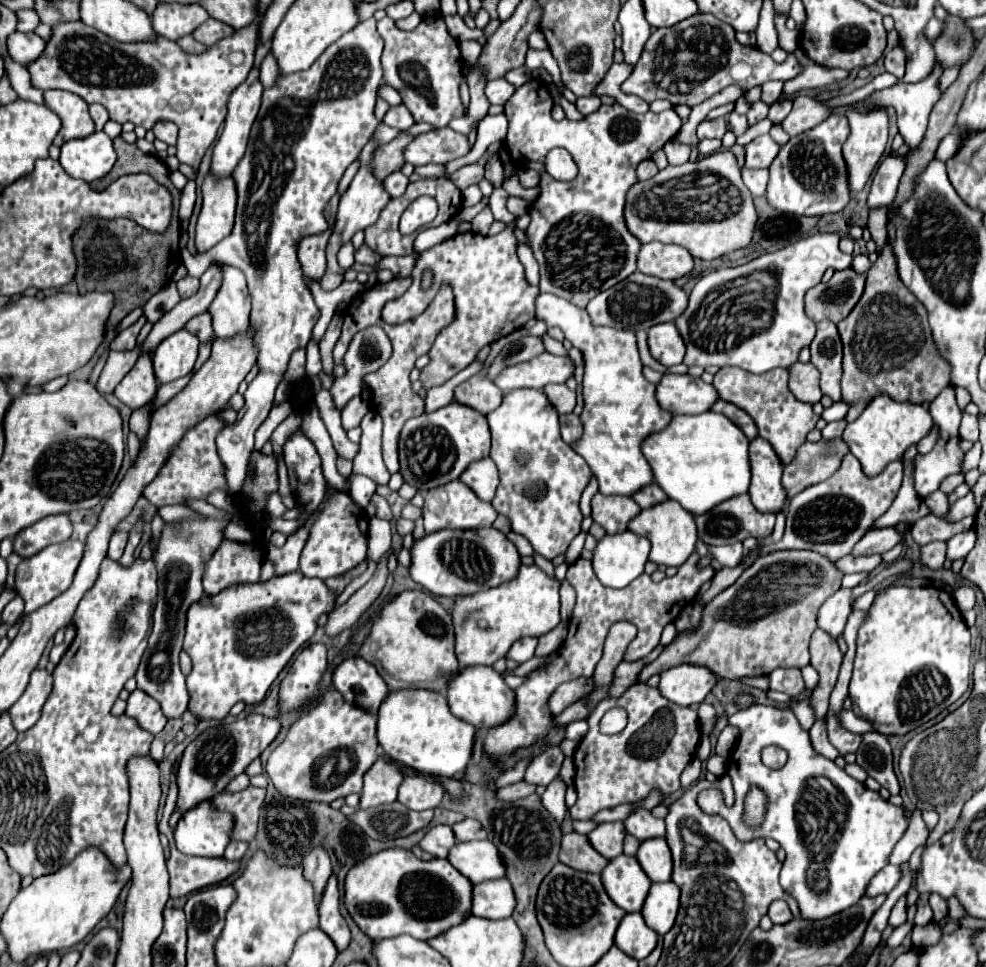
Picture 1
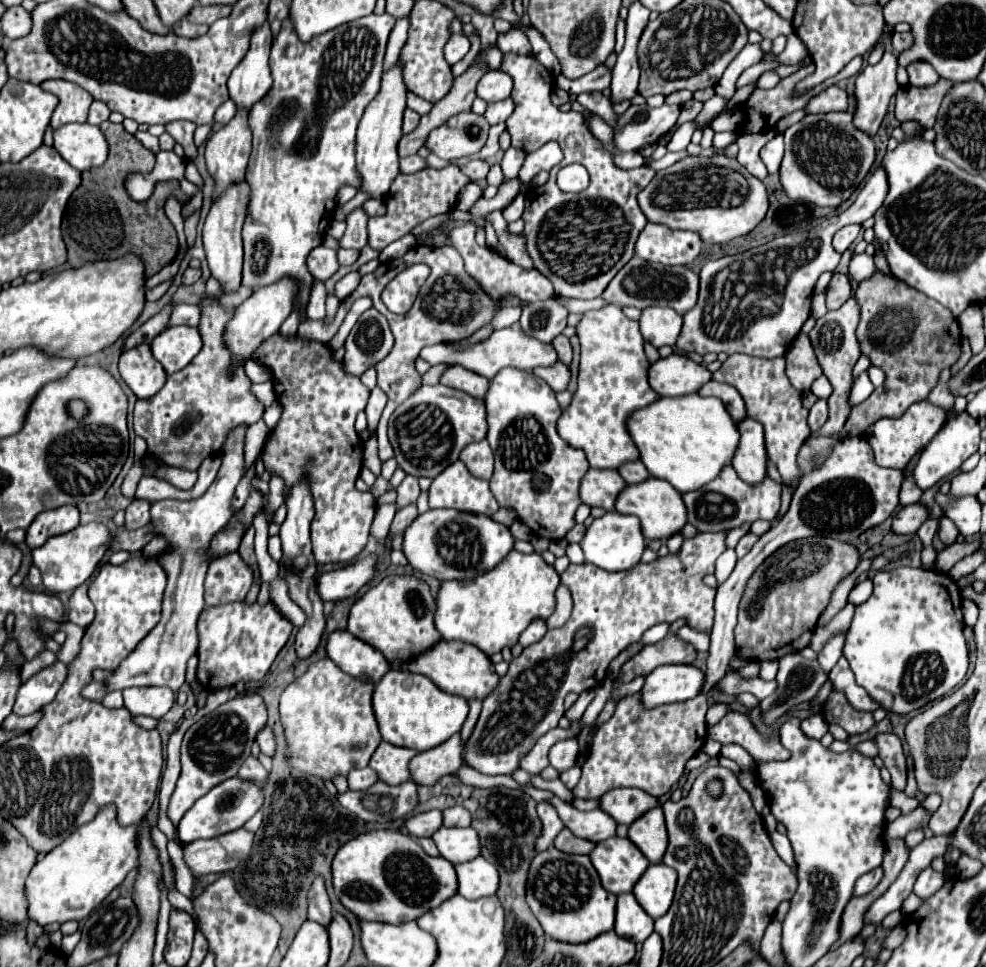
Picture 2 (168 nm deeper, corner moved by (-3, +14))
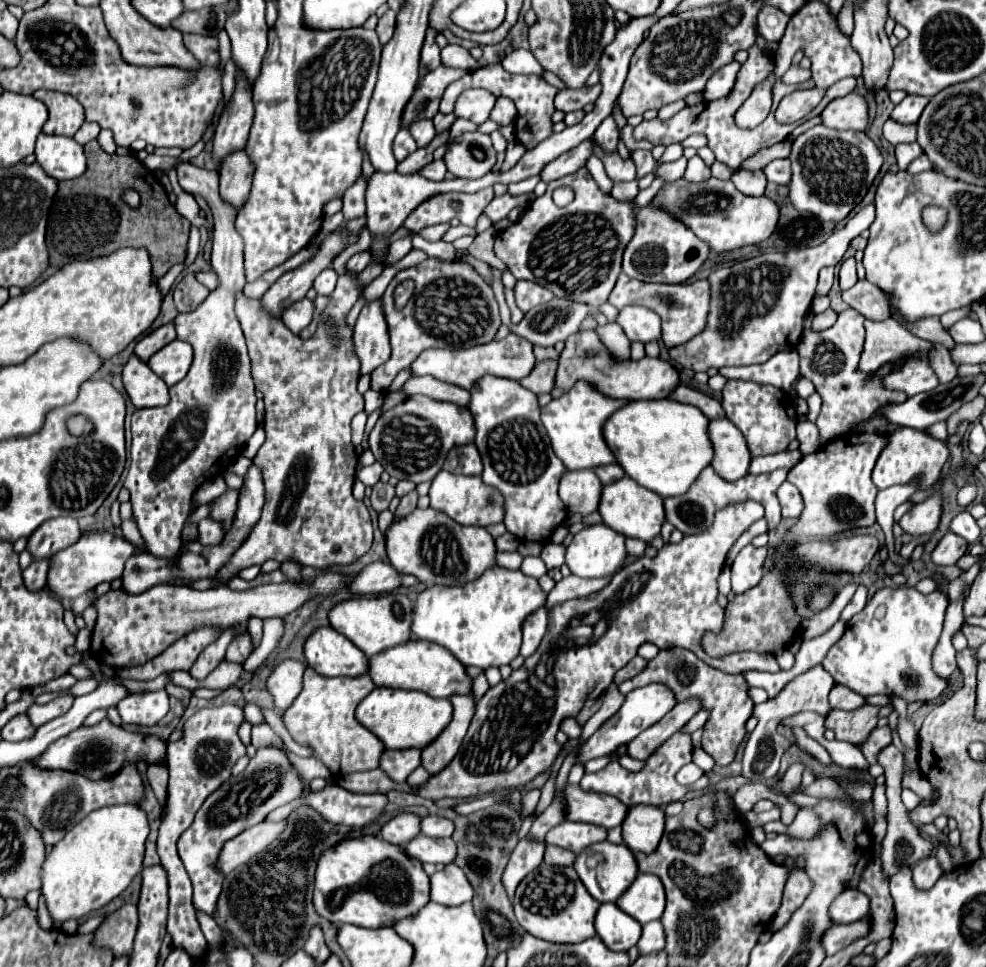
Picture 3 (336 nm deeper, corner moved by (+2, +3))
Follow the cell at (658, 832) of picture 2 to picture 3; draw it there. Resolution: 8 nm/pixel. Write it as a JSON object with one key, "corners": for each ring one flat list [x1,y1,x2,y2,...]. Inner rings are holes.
{"corners":[[630,805,628,813,622,821,622,837,624,843,634,851,642,853,652,853,660,837,664,833,664,811,654,805]]}

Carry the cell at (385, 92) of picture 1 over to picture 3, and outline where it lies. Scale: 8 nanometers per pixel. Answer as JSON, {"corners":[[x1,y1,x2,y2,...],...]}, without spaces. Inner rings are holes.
{"corners":[[416,121,412,123,412,129,410,129,414,141,418,143,418,147,428,147,430,141,434,139,434,125,432,121]]}

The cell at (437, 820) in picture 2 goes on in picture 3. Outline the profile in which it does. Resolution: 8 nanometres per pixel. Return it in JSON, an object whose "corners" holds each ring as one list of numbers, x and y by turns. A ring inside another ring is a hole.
{"corners":[[400,813,394,819,390,819,382,829,380,829,380,837,392,845,398,847,406,847,406,843,410,839,414,839,420,833,420,817,414,813]]}

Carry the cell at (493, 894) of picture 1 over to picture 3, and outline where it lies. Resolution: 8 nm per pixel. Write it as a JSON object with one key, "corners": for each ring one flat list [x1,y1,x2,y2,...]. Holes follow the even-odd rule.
{"corners":[[446,865,442,871,434,873,430,877,430,901,440,903,440,905,462,905,464,901,472,901,472,885,468,885,468,879,464,877,464,873,456,867,456,865]]}

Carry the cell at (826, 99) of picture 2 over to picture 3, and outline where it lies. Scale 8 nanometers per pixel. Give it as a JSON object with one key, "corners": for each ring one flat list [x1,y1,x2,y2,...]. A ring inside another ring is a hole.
{"corners":[[848,93,828,103,822,113,822,125,840,131,864,131,868,125,868,103,858,93]]}

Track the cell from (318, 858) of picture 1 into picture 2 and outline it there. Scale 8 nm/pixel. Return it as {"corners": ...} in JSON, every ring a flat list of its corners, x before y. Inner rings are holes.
{"corners":[[317,874,313,878,307,900,309,900,309,920,315,920,315,922,321,922,323,926,327,926,327,922,331,918,331,902,327,896,323,876]]}

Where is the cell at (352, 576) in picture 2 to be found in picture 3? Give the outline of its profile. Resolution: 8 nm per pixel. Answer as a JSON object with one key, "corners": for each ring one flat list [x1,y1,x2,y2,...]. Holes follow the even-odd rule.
{"corners":[[370,563,350,583,354,595,382,595,402,587,402,575,390,563]]}

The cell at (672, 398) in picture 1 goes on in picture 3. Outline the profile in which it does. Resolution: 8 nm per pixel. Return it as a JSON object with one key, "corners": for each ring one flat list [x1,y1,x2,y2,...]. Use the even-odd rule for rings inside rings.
{"corners":[[594,329,590,331,578,331,572,337,566,339,566,347,560,353,558,359,558,371,556,381,552,389,552,397,560,397,562,393,570,391,576,381,590,383,598,393,610,397,610,399,624,399,624,401,636,401,636,399,658,399,668,397,672,389,680,383,678,371,658,357,642,357,640,361,624,359,618,361,602,343,598,333]]}

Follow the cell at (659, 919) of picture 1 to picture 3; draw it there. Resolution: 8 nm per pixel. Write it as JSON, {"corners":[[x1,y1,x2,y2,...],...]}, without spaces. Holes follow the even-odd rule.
{"corners":[[638,873,634,883,620,895,616,905,640,925,660,919,664,913,664,887,656,875]]}

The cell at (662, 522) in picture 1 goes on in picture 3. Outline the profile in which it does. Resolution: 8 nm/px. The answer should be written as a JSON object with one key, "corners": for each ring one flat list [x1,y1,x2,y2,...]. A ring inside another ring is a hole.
{"corners":[[622,477,620,481,614,481,612,485,604,485,600,493,600,507,598,507,604,523,618,533,624,533,626,537,636,537,646,543,650,543,664,523,664,505,662,497,652,493,650,489,640,487,630,477]]}

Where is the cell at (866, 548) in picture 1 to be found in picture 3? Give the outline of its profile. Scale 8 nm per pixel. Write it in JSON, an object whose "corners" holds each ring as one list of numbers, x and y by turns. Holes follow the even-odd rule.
{"corners":[[942,489,934,491,932,495,928,495,922,503,916,503,902,519,900,519,900,527,912,535,912,537,920,537,920,535,928,535,934,533,940,517,942,517]]}

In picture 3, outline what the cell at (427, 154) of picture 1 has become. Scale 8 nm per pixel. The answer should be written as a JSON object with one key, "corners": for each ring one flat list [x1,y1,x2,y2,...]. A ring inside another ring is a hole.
{"corners":[[480,131,464,133,450,147,444,161,448,165,448,171,456,177,478,179,490,173,496,165,496,151,488,135]]}

